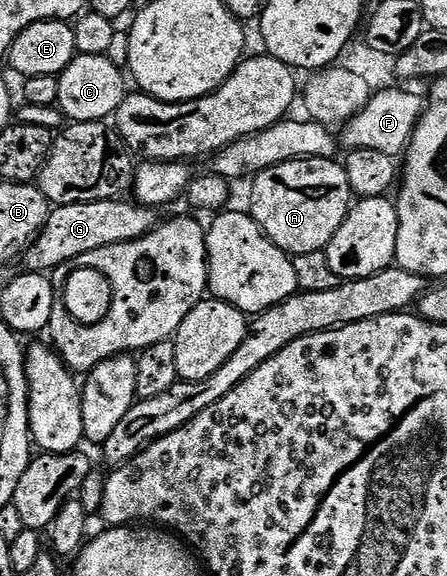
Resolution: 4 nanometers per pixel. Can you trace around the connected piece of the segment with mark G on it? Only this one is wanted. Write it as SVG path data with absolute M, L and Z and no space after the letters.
M121 198L53 206L47 224L37 233L37 238L23 255L24 269L29 272L52 272L64 262L75 260L87 252L95 252L95 248L133 242L158 225L157 214L156 209Z

